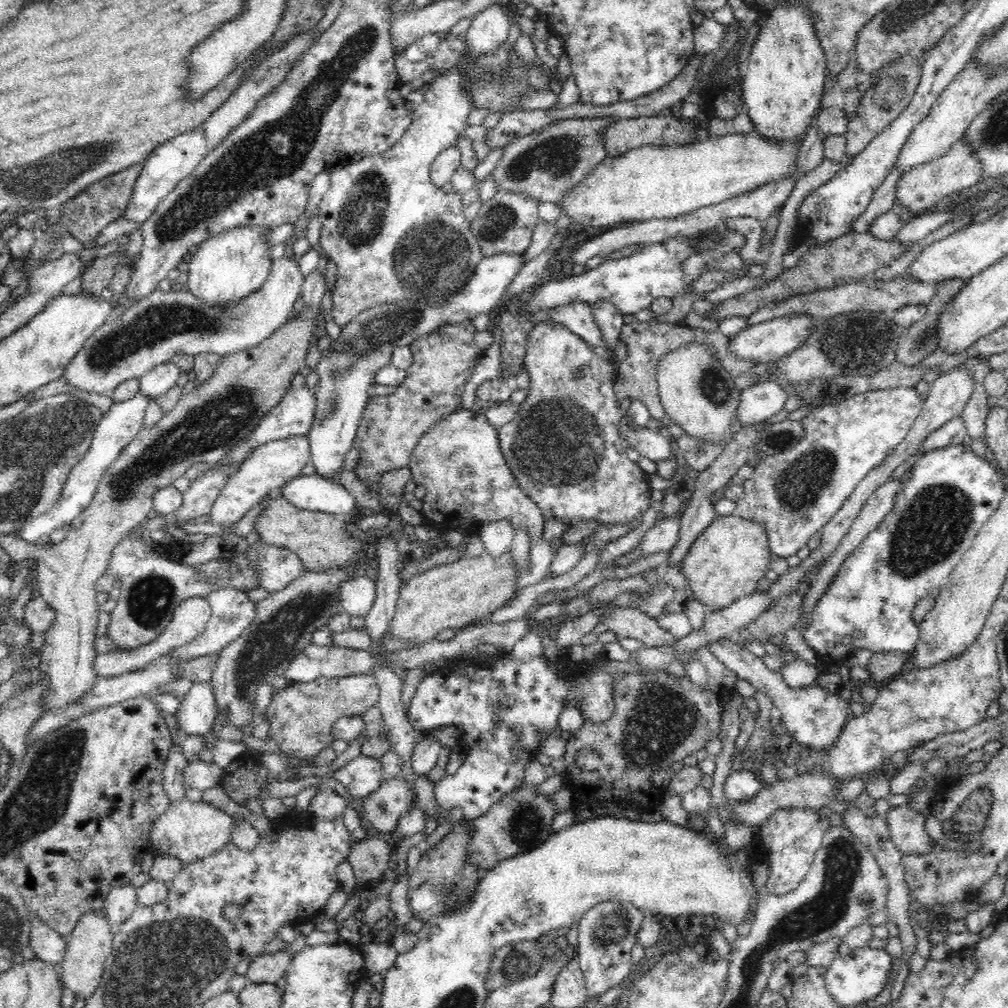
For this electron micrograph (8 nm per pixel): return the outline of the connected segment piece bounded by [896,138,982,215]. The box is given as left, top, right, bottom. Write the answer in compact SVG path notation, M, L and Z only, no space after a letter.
M964 139L958 140L944 156L932 162L916 165L902 175L900 182L896 182L896 201L910 210L912 213L922 215L928 210L934 209L936 202L961 190L975 189L982 180L982 163L974 155L972 145L968 145Z

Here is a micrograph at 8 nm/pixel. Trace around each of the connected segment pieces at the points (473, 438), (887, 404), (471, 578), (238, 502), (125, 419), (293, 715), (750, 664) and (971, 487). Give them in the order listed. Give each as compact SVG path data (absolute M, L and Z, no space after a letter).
M458 409L442 420L434 424L419 441L414 452L410 456L407 468L416 485L425 487L427 494L423 502L420 514L428 519L428 525L441 532L458 530L466 535L473 534L473 528L478 523L510 519L514 530L523 528L529 536L529 540L542 538L542 530L545 529L545 518L540 507L527 496L518 485L516 478L511 474L508 462L502 455L498 428L494 427L485 418L483 412L475 412L474 409Z
M896 386L856 394L850 398L846 398L846 400L838 402L838 404L813 409L808 416L801 420L802 427L804 427L806 434L804 434L804 438L800 440L800 443L796 444L794 448L788 448L783 452L774 454L774 456L764 457L755 466L754 474L752 474L751 478L742 482L745 494L744 497L741 497L738 501L736 501L738 516L758 523L764 523L766 533L768 533L768 544L771 552L777 557L786 559L790 556L795 556L801 548L807 546L809 538L812 538L812 536L816 533L820 534L820 530L822 530L822 528L824 528L824 526L826 526L826 524L834 518L836 512L840 510L840 507L844 505L844 502L846 502L846 500L848 500L848 498L854 493L859 482L864 480L869 472L874 470L876 466L880 466L880 464L882 464L882 462L884 462L884 460L886 460L886 458L888 458L888 456L890 456L890 454L896 449L896 446L898 446L898 444L904 441L904 438L908 436L908 432L910 432L912 426L914 426L924 404L924 400L921 397L922 394L917 393L914 386Z
M484 551L480 557L464 557L452 564L436 566L413 576L400 588L396 614L392 616L388 628L389 640L426 643L443 630L460 630L486 614L491 615L514 598L518 592L516 578L522 572L513 564L509 551L504 552L500 558L491 558Z
M308 435L291 436L287 440L273 441L260 446L241 465L235 476L226 482L220 492L220 496L218 496L209 512L208 520L212 524L221 524L222 526L236 524L252 508L256 508L258 504L263 503L265 498L277 493L290 480L301 475L309 456L311 456L311 447Z
M139 392L130 400L113 403L109 408L110 411L104 414L96 428L88 454L79 464L76 464L75 468L72 468L58 503L48 512L24 522L22 528L14 533L28 542L43 543L53 530L72 522L84 508L88 507L92 503L98 484L100 484L110 464L118 459L123 449L136 438L140 430L143 430L146 408L150 399L152 398Z
M372 672L343 677L324 678L320 676L320 678L312 680L312 682L304 683L288 682L287 687L280 688L273 694L271 705L266 710L269 721L269 736L271 736L272 740L275 740L283 752L288 753L288 756L312 764L312 758L334 740L331 728L336 720L343 716L364 714L366 710L376 706L378 700L379 686Z
M729 638L718 639L706 645L706 649L726 664L728 669L736 672L742 680L750 682L754 688L764 693L772 700L774 709L785 724L787 731L800 743L820 752L828 752L836 744L848 720L849 701L839 696L832 696L818 684L804 688L792 688L782 681L782 675L770 670L763 659L758 658L748 648L738 646Z
M968 443L925 451L923 456L919 460L916 460L912 468L906 472L906 478L902 482L900 491L896 494L892 510L884 517L884 520L880 521L880 524L872 532L868 533L868 536L856 548L856 551L844 560L842 568L834 575L834 580L828 585L827 591L824 592L815 604L815 607L809 614L807 625L803 628L803 638L808 646L814 649L819 657L830 656L833 659L846 659L858 648L867 648L873 650L874 653L883 651L909 653L914 650L919 641L919 624L914 623L914 619L912 619L912 610L914 610L916 602L920 598L924 598L924 596L936 593L937 590L948 582L949 576L962 561L964 554L971 548L978 531L986 524L986 521L1001 504L1006 490L1006 486L992 457L989 454L984 458L977 456Z

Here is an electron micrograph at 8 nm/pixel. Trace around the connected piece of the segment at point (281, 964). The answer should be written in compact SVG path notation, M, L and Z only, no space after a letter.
M291 948L286 952L262 954L254 959L248 970L247 983L272 983L280 984L281 978L286 975L291 964Z

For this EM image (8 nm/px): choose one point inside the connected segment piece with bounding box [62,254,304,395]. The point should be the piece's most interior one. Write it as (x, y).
(159, 326)

